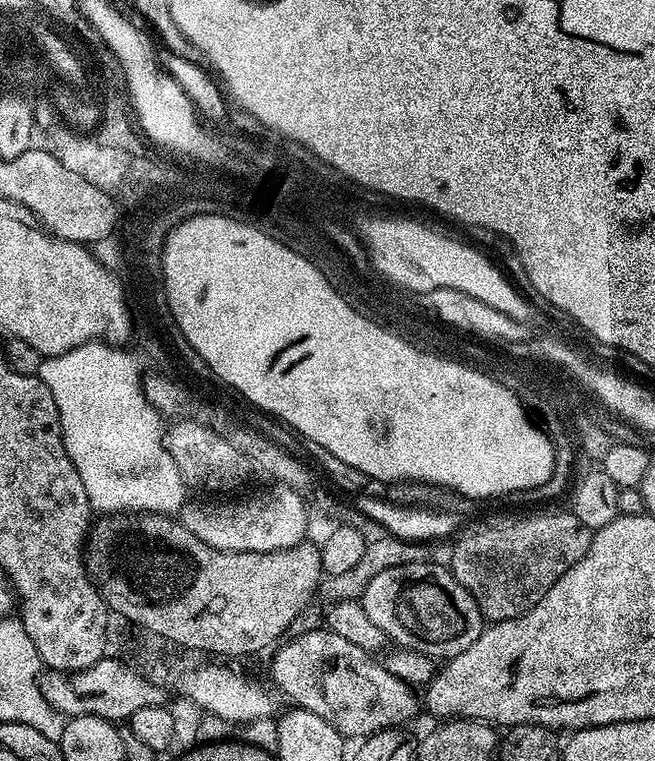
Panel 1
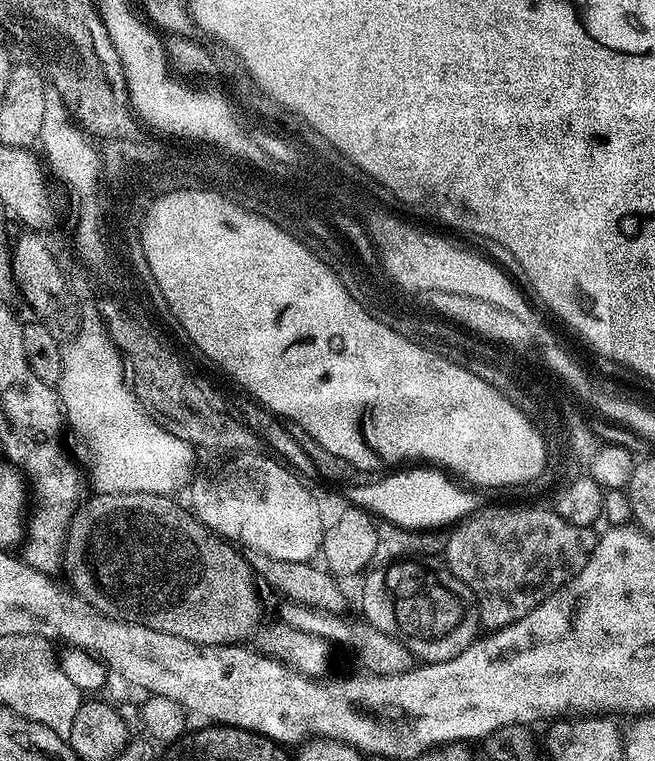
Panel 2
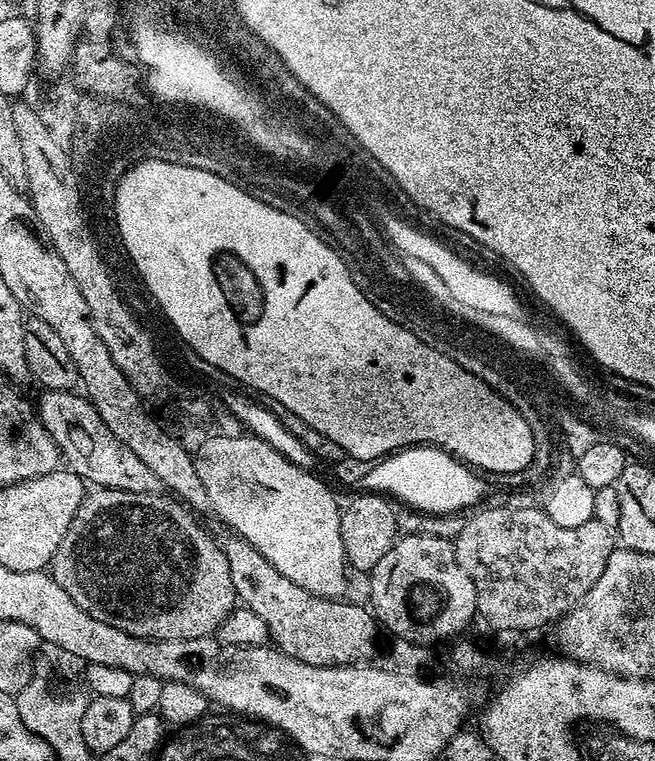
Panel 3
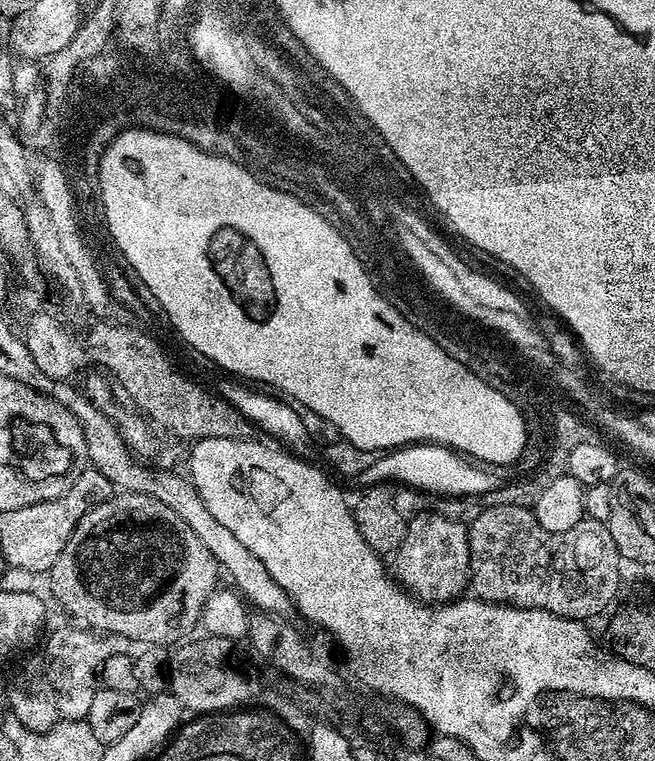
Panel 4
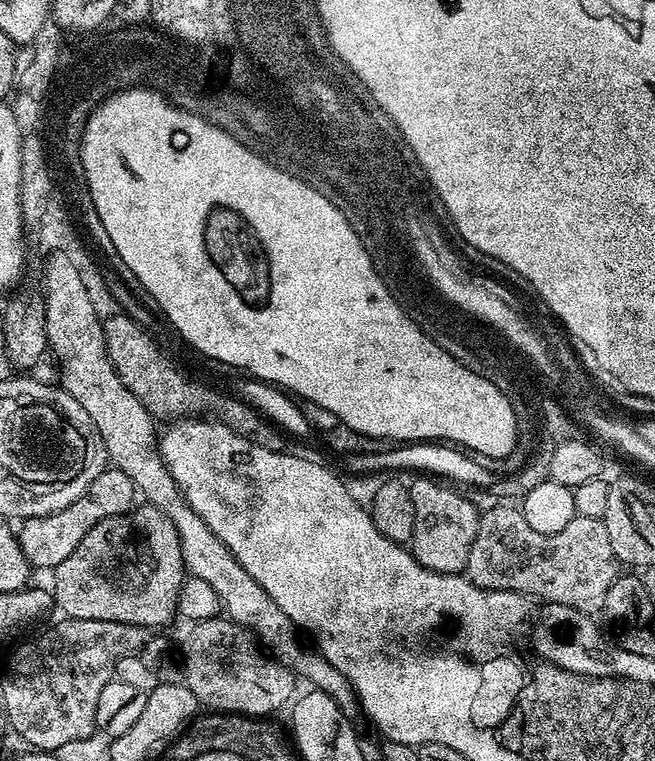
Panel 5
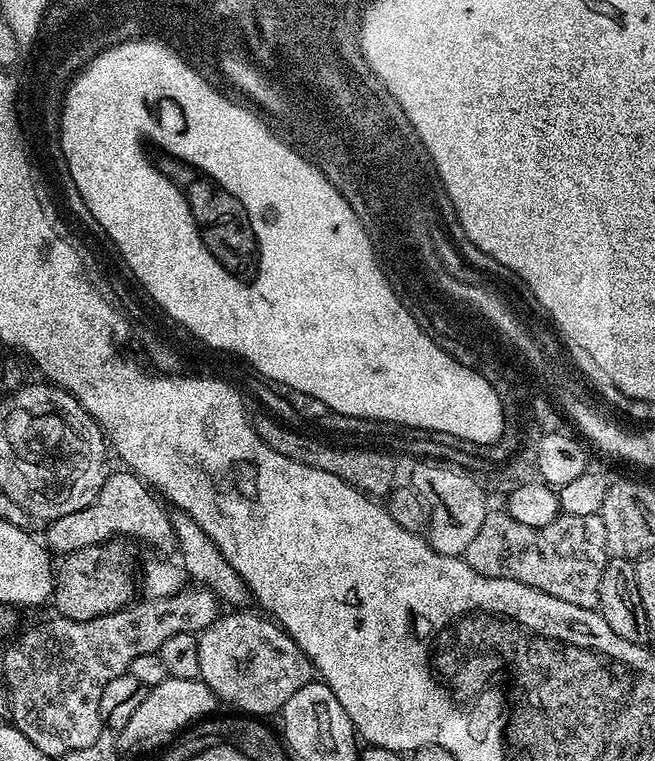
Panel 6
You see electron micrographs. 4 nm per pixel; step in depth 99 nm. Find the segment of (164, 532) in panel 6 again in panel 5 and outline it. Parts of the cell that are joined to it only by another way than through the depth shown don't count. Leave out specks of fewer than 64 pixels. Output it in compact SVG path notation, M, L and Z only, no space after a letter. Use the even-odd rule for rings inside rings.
M109 466L102 474L98 474L98 478L94 478L88 492L66 510L30 518L19 525L18 539L22 554L26 554L33 569L55 570L59 564L66 562L66 558L70 558L70 554L74 554L74 550L78 550L78 542L82 542L82 538L86 538L86 534L90 534L98 522L132 511L137 500L138 491L134 482L122 470Z

